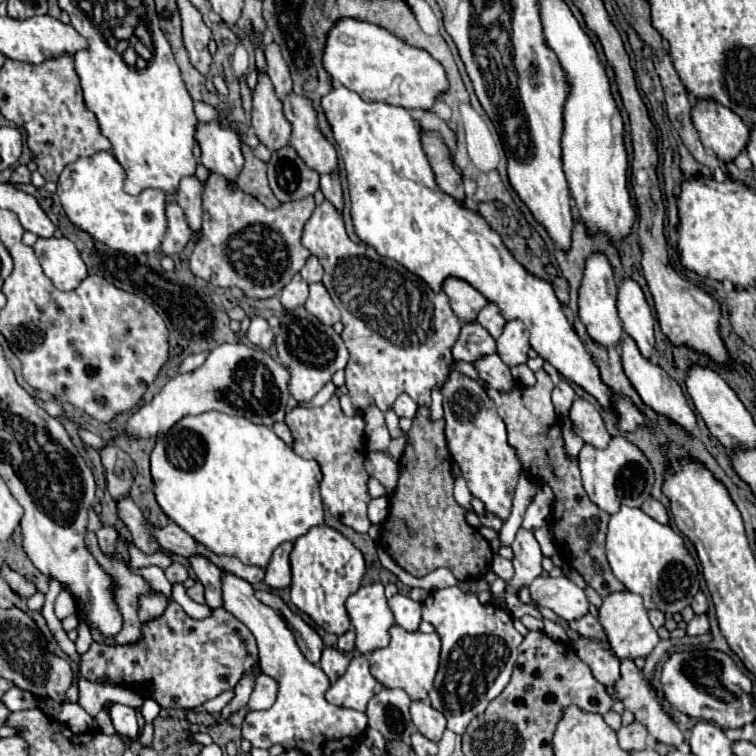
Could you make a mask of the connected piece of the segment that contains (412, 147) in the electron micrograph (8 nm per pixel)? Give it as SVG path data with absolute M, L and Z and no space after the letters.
M334 81L332 91L322 97L322 109L342 149L354 231L366 245L372 245L382 257L402 263L436 293L450 275L468 281L488 301L500 307L506 321L518 319L526 325L532 349L554 365L564 379L590 393L602 409L614 409L614 421L620 431L638 431L644 427L648 433L656 433L654 421L646 417L630 397L618 397L618 393L610 393L610 389L602 385L598 365L568 323L552 285L530 275L478 213L468 211L450 195L442 195L422 151L420 129L408 109L382 101L364 101L338 81Z

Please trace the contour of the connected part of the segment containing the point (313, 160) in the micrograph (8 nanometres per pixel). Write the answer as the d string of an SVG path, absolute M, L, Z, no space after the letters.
M296 93L284 99L284 115L292 125L290 145L302 157L302 161L320 175L334 173L338 169L336 149L324 139L316 127L316 111L306 97Z

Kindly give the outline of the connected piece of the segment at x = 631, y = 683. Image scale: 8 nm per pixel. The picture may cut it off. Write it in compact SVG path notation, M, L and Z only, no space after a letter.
M622 659L622 677L614 685L614 695L630 713L634 713L636 721L642 721L642 725L646 725L648 735L652 735L656 741L672 747L680 747L684 743L684 733L666 715L656 693L644 675L636 669L634 661Z

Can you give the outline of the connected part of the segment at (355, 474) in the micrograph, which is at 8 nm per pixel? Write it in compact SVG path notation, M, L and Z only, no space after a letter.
M332 397L322 407L294 407L286 413L286 425L294 437L294 453L304 459L318 461L322 469L322 501L328 505L332 517L352 527L358 533L366 533L370 527L370 519L366 515L366 507L370 501L368 495L368 473L364 467L366 461L366 421L360 415L348 417L342 413L338 405L338 397Z

